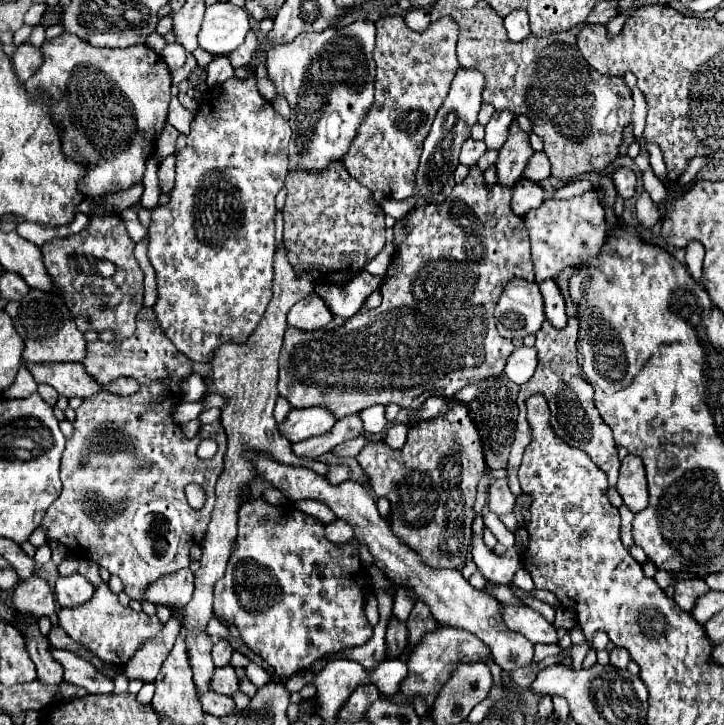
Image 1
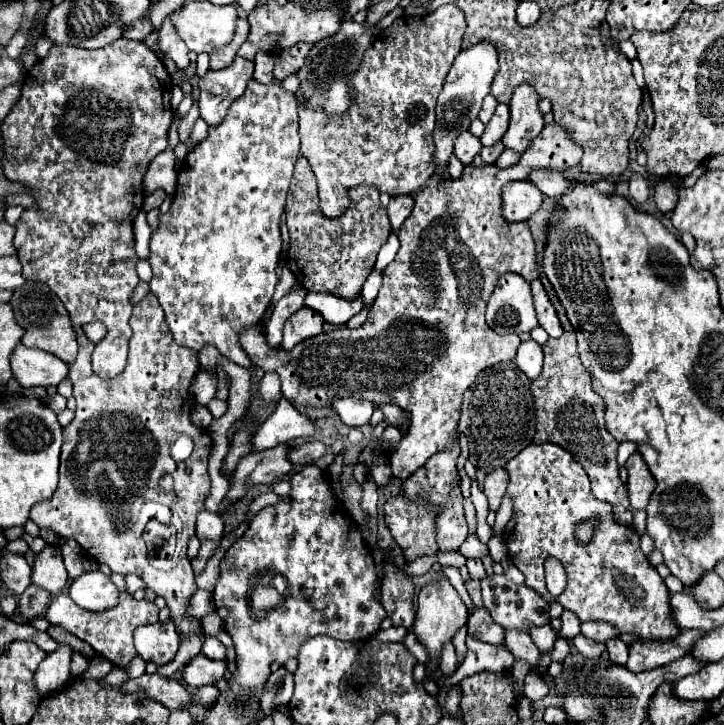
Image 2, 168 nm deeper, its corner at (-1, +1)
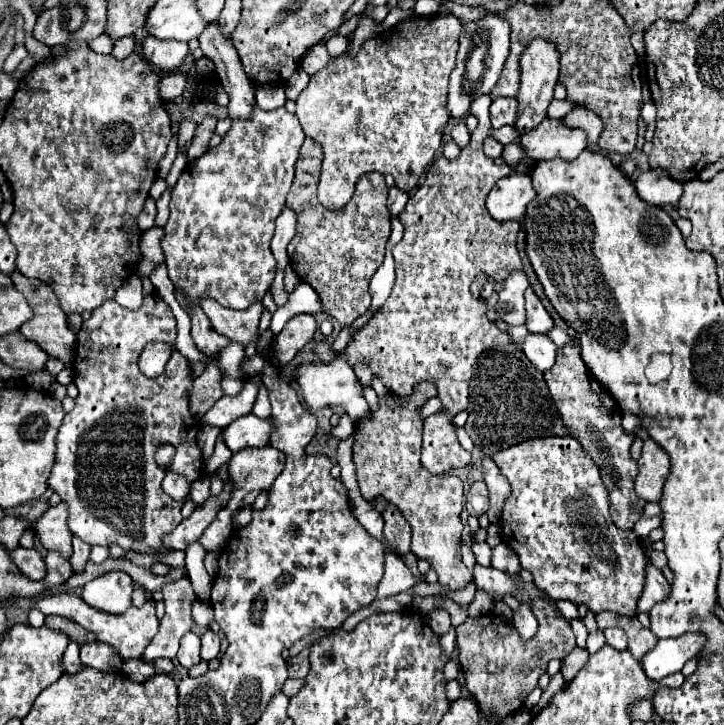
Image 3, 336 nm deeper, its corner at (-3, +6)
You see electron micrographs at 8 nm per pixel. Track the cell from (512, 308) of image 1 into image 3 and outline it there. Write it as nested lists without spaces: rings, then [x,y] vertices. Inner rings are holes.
[[[514,271],[510,273],[504,283],[502,289],[498,291],[498,303],[496,303],[496,311],[500,315],[500,319],[508,325],[522,325],[524,323],[524,291],[528,287],[526,275],[522,271]]]

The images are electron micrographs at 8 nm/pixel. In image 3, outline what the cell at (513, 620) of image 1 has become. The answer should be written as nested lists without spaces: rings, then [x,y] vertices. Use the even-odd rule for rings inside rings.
[[[474,565],[474,583],[478,589],[484,589],[486,593],[498,593],[500,597],[504,595],[516,595],[514,593],[514,579],[504,573],[498,571],[494,567],[482,567],[482,565]]]

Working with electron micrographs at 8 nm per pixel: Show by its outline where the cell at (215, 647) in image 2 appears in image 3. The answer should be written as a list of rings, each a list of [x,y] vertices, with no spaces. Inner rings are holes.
[[[208,629],[208,631],[202,635],[200,657],[202,657],[204,661],[210,661],[210,659],[218,657],[218,653],[220,653],[220,637],[218,637],[214,631]]]

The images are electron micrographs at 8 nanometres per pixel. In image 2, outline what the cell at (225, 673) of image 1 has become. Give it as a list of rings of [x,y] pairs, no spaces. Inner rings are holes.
[[[198,654],[192,658],[192,662],[184,668],[184,682],[200,688],[200,686],[210,686],[226,676],[226,660],[210,660],[204,658],[204,654]]]

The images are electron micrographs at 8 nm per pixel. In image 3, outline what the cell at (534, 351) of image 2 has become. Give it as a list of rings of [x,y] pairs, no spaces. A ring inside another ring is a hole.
[[[526,335],[522,343],[524,355],[538,371],[548,371],[556,361],[556,345],[548,335]]]

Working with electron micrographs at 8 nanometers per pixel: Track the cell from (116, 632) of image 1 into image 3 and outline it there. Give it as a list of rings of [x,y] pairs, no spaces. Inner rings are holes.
[[[50,593],[50,595],[40,597],[36,601],[34,609],[42,611],[44,615],[62,615],[62,617],[68,617],[68,619],[76,621],[78,625],[86,627],[88,631],[92,631],[98,641],[114,645],[124,659],[140,659],[142,653],[144,653],[144,649],[146,649],[146,645],[152,641],[152,637],[158,631],[158,617],[156,617],[154,605],[156,603],[152,599],[148,599],[144,603],[144,607],[140,607],[140,609],[138,607],[130,607],[130,611],[124,613],[124,615],[110,615],[110,613],[102,613],[98,609],[92,609],[90,605],[86,605],[74,593]]]

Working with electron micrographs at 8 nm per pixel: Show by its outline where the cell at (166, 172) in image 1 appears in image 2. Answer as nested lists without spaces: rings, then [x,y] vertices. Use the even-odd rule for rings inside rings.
[[[154,190],[150,196],[146,196],[144,200],[144,210],[152,210],[152,208],[158,208],[162,202],[166,200],[166,192],[164,190]]]

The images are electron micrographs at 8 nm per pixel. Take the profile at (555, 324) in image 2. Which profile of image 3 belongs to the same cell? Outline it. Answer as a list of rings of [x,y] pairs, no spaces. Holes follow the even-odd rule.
[[[532,287],[526,289],[526,327],[528,333],[548,333],[554,327],[552,317],[544,309],[542,301],[536,297]]]

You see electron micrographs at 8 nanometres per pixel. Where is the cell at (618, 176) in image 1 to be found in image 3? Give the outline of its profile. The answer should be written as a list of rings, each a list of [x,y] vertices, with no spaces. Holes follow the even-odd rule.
[[[648,169],[636,179],[638,195],[652,205],[676,205],[684,187],[666,175],[664,169]]]

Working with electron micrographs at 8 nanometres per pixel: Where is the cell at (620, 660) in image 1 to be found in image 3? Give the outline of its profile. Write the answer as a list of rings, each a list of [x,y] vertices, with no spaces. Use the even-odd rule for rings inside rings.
[[[610,627],[610,629],[604,629],[604,635],[606,635],[606,643],[612,645],[614,649],[626,649],[626,633],[618,627]]]

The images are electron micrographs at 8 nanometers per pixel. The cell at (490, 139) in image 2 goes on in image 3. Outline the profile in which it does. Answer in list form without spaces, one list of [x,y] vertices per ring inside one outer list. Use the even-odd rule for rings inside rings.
[[[498,97],[490,105],[490,121],[494,129],[500,129],[504,125],[514,125],[514,117],[518,117],[516,111],[518,101],[514,97]]]

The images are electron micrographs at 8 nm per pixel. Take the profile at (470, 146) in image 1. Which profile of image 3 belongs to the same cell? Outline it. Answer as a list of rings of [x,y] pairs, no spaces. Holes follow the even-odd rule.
[[[458,121],[458,123],[452,127],[452,139],[454,139],[454,143],[456,143],[460,149],[468,145],[468,141],[470,141],[470,131],[466,129],[464,121]]]

